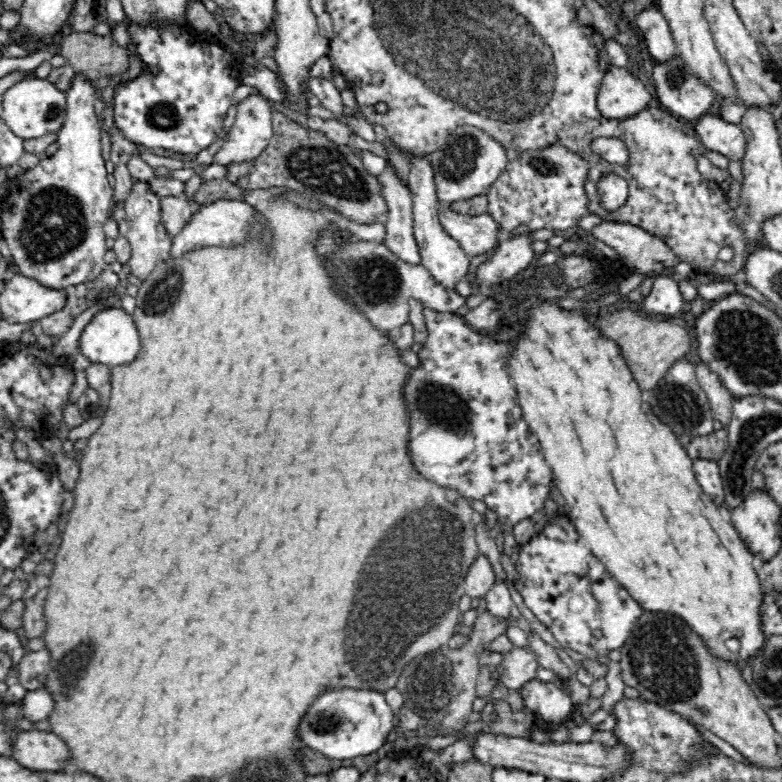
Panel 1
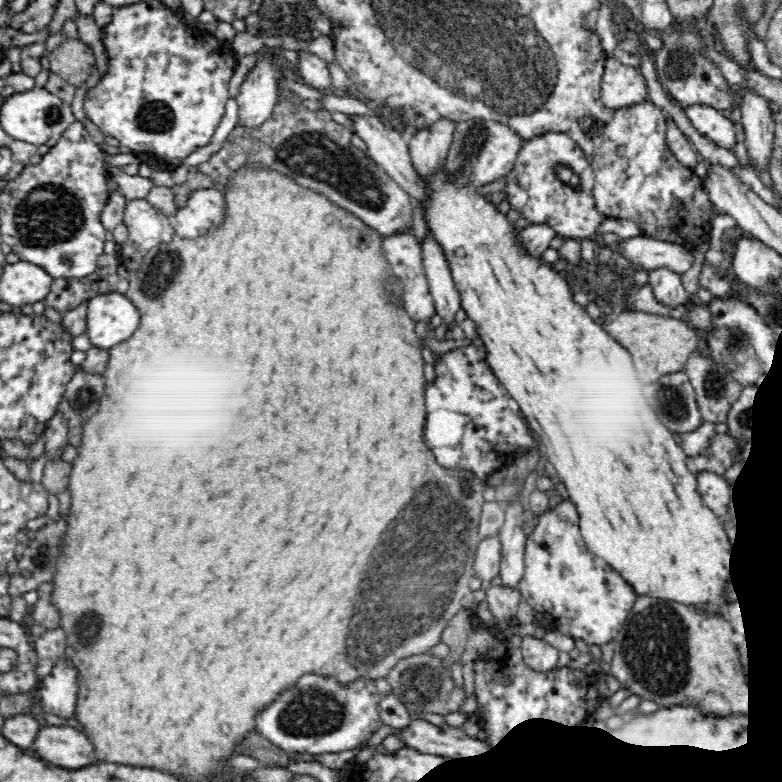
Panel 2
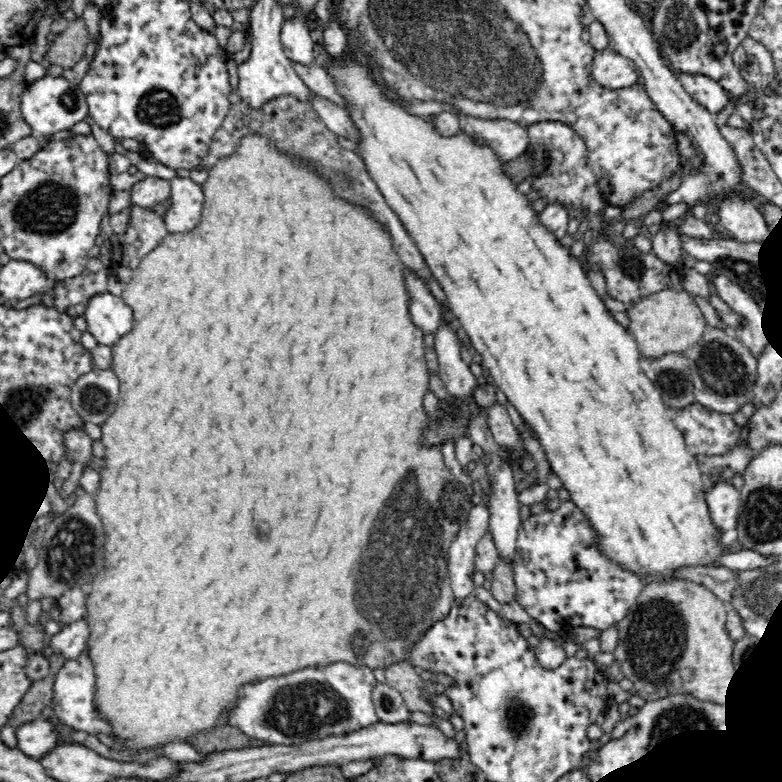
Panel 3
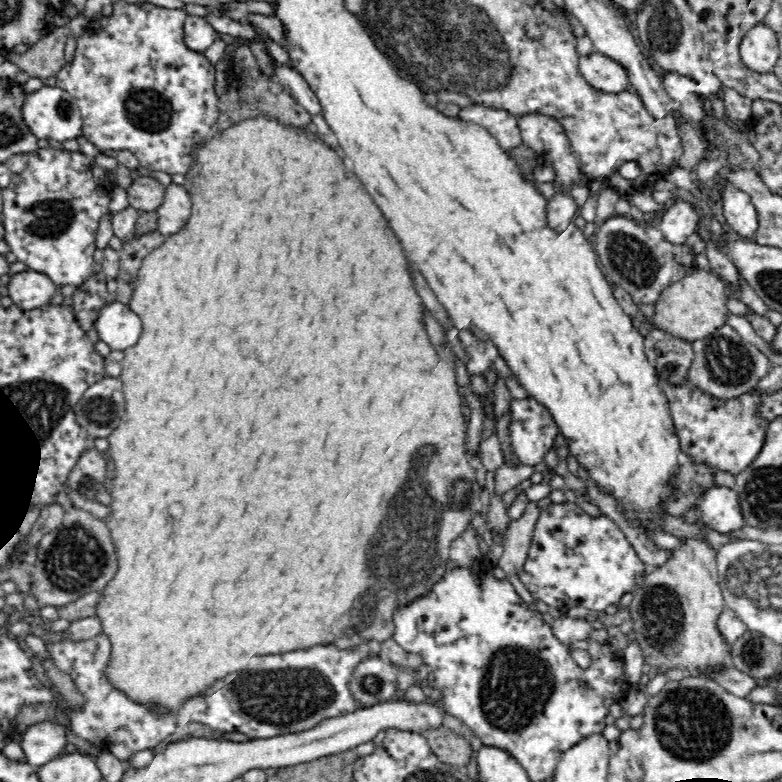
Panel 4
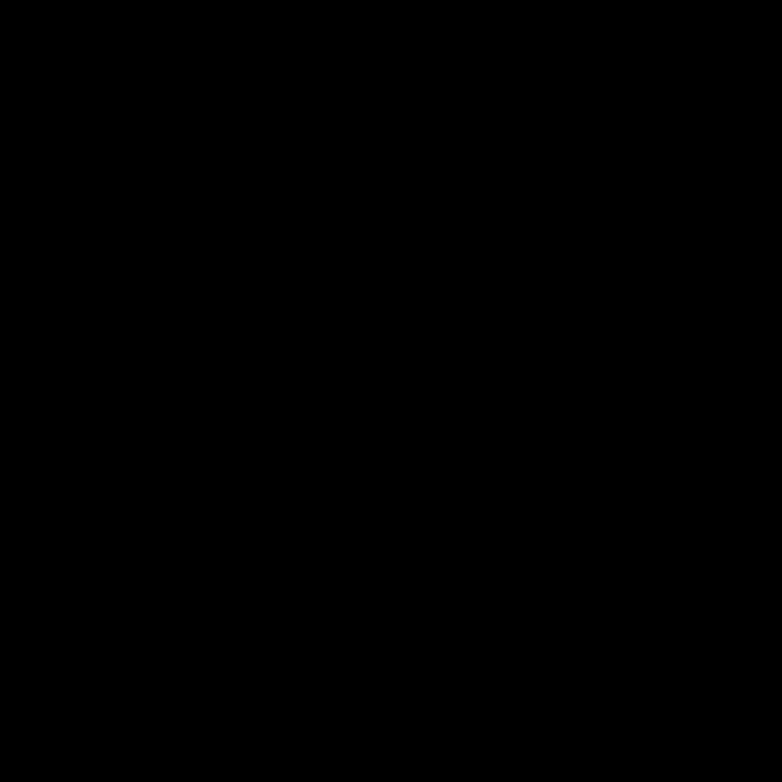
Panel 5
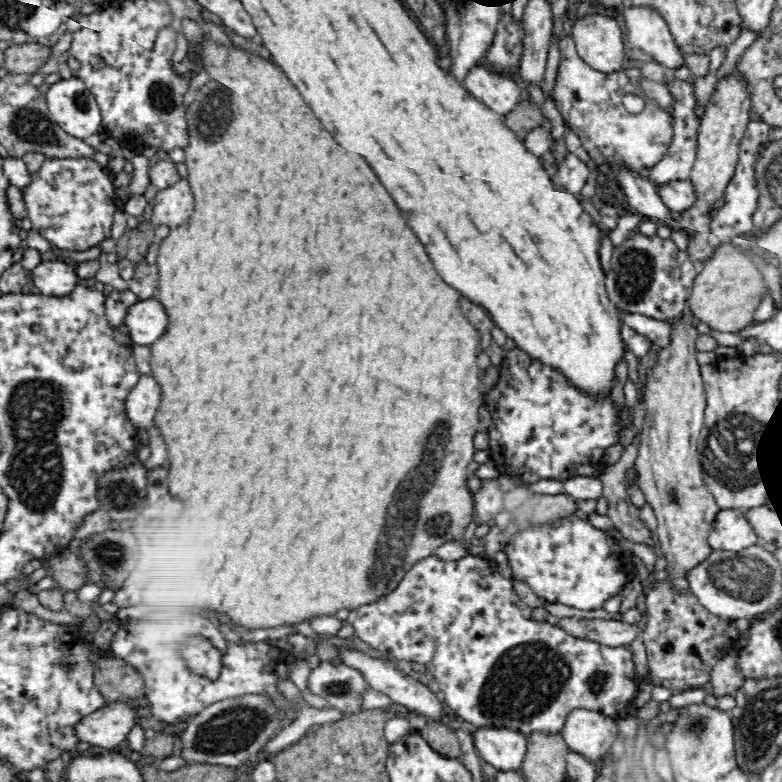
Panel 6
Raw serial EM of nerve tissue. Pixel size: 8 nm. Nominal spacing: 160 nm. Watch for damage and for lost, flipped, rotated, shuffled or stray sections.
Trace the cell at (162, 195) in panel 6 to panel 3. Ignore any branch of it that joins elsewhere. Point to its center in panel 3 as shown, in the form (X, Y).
(185, 210)

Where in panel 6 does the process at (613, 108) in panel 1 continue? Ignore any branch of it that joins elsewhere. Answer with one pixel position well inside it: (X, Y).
(599, 40)

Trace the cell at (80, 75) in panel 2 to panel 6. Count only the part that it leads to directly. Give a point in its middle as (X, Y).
(25, 58)

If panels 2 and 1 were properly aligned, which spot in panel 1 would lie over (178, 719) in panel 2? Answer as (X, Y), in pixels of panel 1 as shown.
(180, 726)

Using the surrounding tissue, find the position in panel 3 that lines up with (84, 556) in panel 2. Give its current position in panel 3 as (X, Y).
(97, 558)

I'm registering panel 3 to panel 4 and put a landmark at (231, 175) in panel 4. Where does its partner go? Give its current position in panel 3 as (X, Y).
(233, 170)

